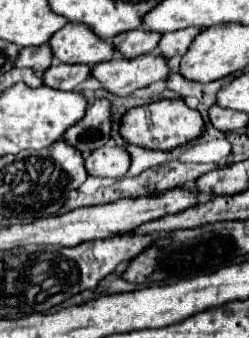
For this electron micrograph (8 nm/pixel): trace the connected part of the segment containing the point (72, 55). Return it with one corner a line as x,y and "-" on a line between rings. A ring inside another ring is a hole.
67,23
59,29
49,39
49,47
53,57
61,63
83,63
91,67
115,57
115,49
109,41
99,39
87,25
79,23

